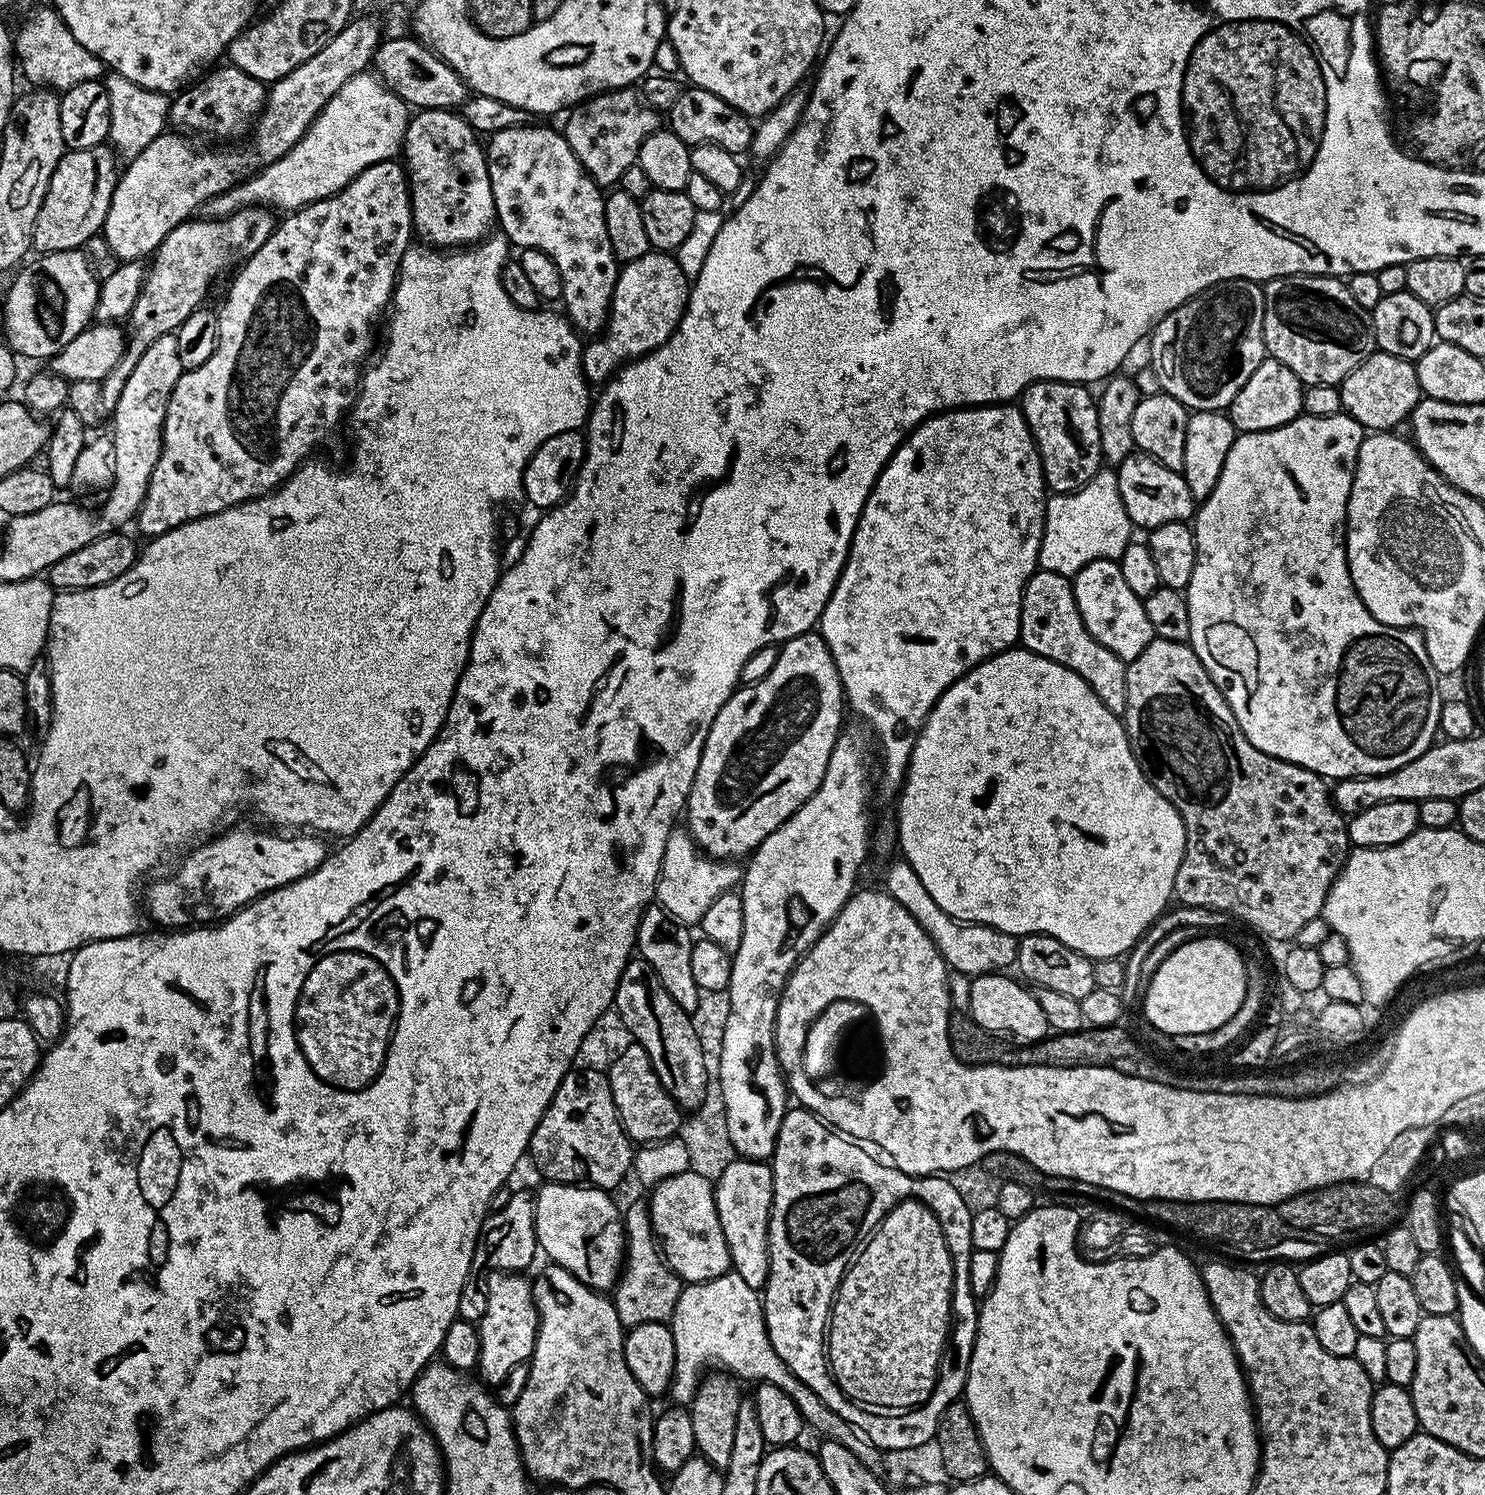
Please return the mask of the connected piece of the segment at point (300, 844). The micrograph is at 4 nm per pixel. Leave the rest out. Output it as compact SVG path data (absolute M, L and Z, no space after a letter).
M233 826L193 847L179 861L173 876L149 886L142 904L148 907L148 916L156 923L153 925L164 930L187 930L195 924L211 926L218 918L231 916L264 893L306 878L330 854L330 848L316 834L284 835L240 827Z

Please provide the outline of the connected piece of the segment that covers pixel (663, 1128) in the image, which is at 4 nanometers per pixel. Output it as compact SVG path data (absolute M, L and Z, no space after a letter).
M631 1043L618 1060L606 1071L616 1112L628 1139L640 1146L653 1146L673 1139L681 1130L682 1109L676 1099L662 1086L646 1050L638 1043Z

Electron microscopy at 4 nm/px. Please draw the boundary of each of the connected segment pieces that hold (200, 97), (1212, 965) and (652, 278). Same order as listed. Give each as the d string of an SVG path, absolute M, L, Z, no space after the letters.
M224 62L205 72L171 97L168 123L184 134L201 132L204 136L217 136L220 140L228 140L231 136L242 135L244 131L245 135L253 127L256 117L264 108L265 95L265 81L250 78L246 70L238 70L231 62Z
M1204 936L1201 940L1192 940L1189 944L1184 944L1181 948L1176 948L1160 965L1156 968L1156 973L1151 973L1150 979L1146 984L1146 991L1142 996L1142 1009L1144 1008L1144 1016L1157 1028L1160 1032L1165 1032L1169 1038L1175 1038L1182 1034L1202 1034L1214 1030L1218 1026L1225 1024L1230 1018L1234 1018L1234 1014L1238 1010L1238 1006L1242 1006L1242 998L1246 998L1246 986L1248 985L1248 969L1246 967L1246 960L1240 957L1240 952L1228 940L1219 940L1216 936Z
M650 250L642 258L627 261L616 273L606 331L582 352L584 377L589 385L603 385L625 362L665 344L680 327L689 291L690 280L679 269L675 255Z

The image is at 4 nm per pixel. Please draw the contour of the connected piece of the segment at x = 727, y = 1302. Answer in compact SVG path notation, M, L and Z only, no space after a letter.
M729 1270L727 1274L711 1279L710 1282L685 1285L668 1325L674 1334L675 1346L675 1372L668 1391L673 1403L689 1405L700 1381L698 1372L704 1367L707 1369L711 1361L718 1362L720 1364L717 1365L741 1381L752 1380L754 1384L778 1386L793 1399L794 1406L811 1431L813 1429L825 1439L841 1442L871 1472L878 1474L883 1471L883 1451L874 1447L845 1419L830 1410L818 1394L794 1375L775 1353L770 1345L768 1331L765 1330L763 1299L759 1291L748 1286L736 1272Z

